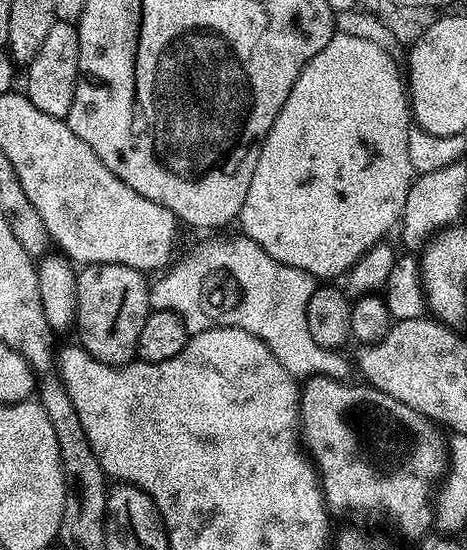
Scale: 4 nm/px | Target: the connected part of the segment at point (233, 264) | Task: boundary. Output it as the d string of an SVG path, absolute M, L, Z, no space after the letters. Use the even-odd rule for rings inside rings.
M215 235L212 241L203 241L195 250L192 251L188 257L183 257L179 262L176 260L174 264L170 266L162 274L163 278L159 282L150 286L151 291L151 307L152 310L157 309L172 309L176 315L183 320L188 334L194 335L205 331L206 329L217 329L220 325L225 327L233 327L234 325L247 325L245 331L251 329L259 329L259 338L269 347L269 351L273 351L273 355L279 353L276 358L280 361L281 367L285 367L285 371L289 371L291 376L296 379L306 379L309 377L334 377L336 379L347 379L351 373L351 369L347 366L347 361L342 356L342 352L333 349L322 349L317 343L313 343L313 335L309 335L309 319L307 318L307 308L309 307L309 299L313 295L313 291L317 288L316 278L312 277L310 273L306 273L304 269L298 269L297 267L289 267L288 265L282 265L277 259L273 259L273 255L269 255L264 251L261 246L258 245L253 239L249 239L246 235L238 235L239 237L219 237L223 235ZM291 321L295 321L295 341L291 341L291 345L287 345L287 337L291 337Z

